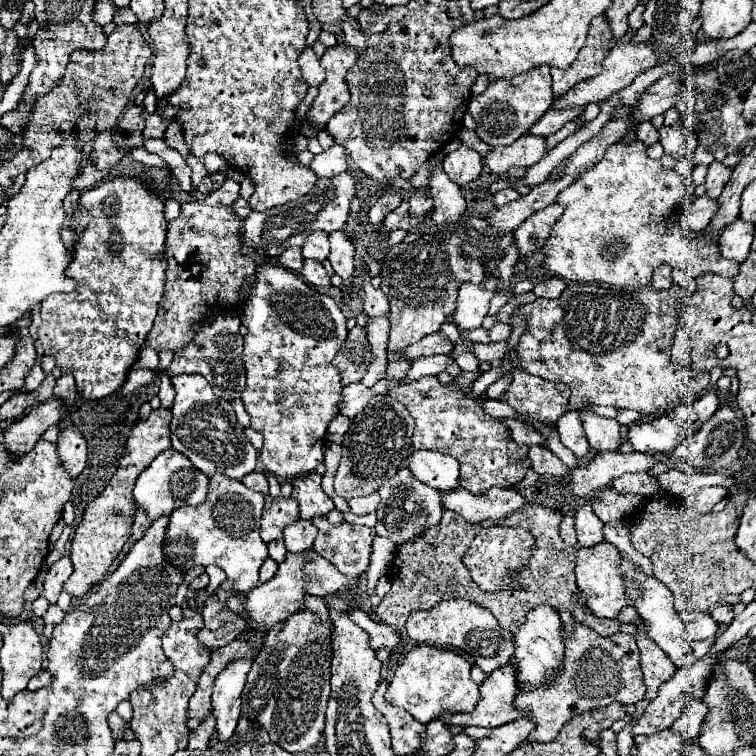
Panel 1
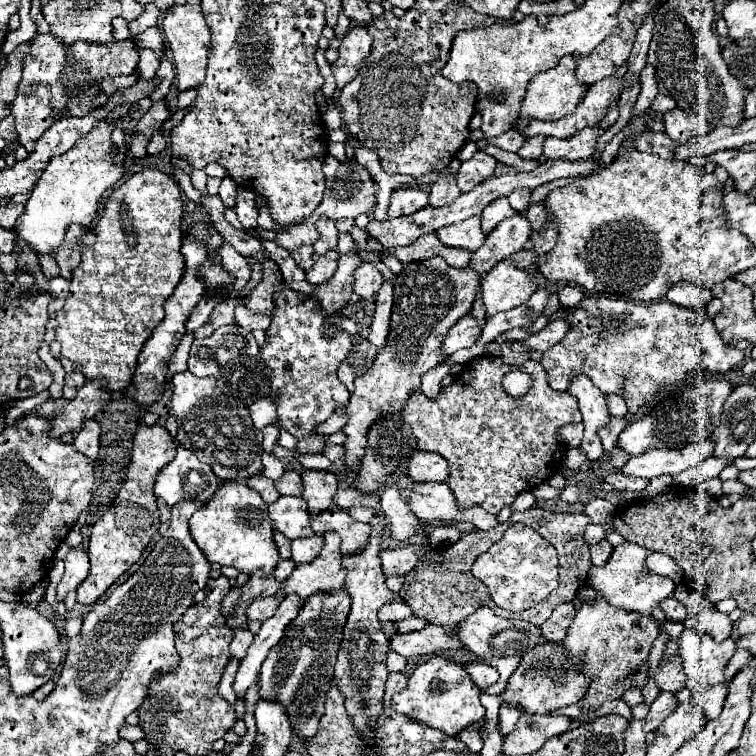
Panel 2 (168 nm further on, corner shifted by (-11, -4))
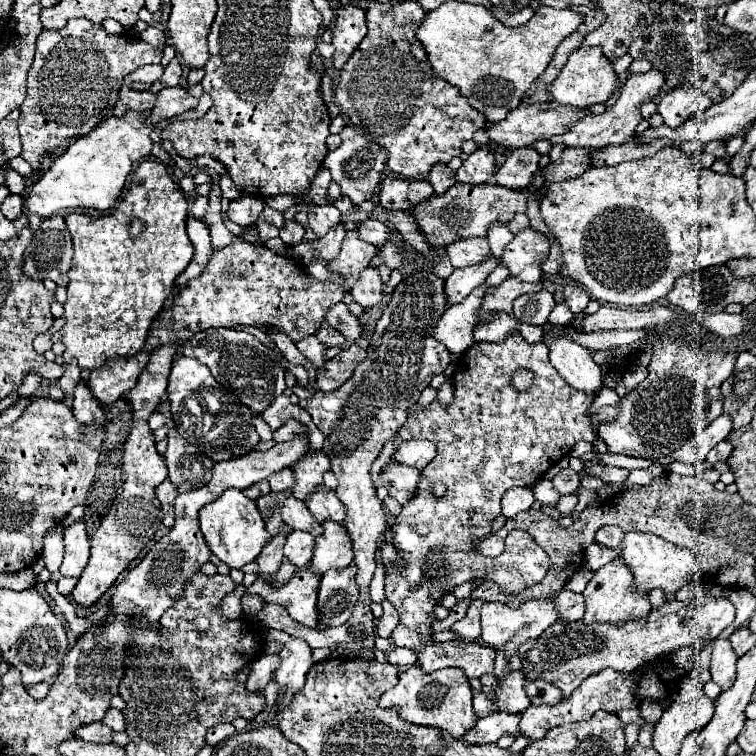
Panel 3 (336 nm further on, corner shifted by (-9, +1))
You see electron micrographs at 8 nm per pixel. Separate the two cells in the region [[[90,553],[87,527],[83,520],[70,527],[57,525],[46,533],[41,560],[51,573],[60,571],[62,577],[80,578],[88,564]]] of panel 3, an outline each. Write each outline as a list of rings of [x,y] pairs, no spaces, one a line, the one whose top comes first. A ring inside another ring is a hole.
[[[83,520],[63,528],[64,556],[59,571],[62,577],[80,578],[88,564],[90,545]]]
[[[57,525],[46,533],[46,537],[44,537],[44,550],[40,558],[44,561],[45,568],[48,569],[50,574],[59,571],[64,552],[63,527]]]

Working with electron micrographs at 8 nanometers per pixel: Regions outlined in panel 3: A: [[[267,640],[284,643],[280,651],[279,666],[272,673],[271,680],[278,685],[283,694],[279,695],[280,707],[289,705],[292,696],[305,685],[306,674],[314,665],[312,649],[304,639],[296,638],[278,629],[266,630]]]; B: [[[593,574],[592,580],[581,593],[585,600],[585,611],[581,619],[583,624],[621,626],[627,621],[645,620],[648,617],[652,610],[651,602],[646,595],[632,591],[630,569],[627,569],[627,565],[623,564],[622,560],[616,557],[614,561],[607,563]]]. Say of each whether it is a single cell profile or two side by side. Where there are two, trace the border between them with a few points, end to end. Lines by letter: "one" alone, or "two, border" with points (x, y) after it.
A: one
B: one

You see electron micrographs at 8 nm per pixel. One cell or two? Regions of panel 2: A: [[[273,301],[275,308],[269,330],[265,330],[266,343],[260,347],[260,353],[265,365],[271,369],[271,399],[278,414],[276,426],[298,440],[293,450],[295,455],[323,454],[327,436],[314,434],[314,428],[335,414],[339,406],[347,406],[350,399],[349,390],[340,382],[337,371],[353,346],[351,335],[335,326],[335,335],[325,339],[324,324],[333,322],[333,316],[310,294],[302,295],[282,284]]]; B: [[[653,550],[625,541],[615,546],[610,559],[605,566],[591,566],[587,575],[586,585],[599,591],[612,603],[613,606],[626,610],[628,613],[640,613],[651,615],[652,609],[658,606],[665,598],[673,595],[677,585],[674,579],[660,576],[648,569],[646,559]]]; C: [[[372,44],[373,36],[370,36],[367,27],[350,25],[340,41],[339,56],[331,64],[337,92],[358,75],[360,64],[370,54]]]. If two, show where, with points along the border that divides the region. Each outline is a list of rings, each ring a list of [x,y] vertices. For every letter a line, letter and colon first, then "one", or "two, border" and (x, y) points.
A: one
B: one
C: one

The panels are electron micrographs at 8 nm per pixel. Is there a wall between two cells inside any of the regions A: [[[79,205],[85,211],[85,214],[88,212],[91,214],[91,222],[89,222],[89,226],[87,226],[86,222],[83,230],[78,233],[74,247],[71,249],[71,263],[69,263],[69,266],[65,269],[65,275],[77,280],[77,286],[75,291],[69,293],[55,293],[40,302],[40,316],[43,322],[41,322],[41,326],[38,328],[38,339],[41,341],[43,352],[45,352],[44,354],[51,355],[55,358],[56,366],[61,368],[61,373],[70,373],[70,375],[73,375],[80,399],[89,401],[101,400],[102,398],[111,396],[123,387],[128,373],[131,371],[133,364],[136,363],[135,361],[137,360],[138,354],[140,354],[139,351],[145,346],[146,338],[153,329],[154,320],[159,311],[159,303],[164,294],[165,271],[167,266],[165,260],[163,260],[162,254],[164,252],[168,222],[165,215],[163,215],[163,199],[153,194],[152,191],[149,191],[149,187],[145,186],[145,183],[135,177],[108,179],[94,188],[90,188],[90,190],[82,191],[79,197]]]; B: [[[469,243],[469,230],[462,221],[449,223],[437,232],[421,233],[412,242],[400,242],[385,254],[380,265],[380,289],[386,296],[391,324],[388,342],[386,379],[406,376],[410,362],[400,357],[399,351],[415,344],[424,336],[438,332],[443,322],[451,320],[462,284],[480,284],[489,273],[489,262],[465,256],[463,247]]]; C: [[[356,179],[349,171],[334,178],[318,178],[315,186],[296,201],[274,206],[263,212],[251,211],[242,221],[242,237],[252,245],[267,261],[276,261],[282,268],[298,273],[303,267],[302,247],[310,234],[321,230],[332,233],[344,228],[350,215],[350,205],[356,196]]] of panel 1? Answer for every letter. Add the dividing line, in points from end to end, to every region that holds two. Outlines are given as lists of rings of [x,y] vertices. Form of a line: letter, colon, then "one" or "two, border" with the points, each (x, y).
A: one
B: one
C: two, border (301, 247), (295, 245), (288, 247), (277, 257), (276, 261)

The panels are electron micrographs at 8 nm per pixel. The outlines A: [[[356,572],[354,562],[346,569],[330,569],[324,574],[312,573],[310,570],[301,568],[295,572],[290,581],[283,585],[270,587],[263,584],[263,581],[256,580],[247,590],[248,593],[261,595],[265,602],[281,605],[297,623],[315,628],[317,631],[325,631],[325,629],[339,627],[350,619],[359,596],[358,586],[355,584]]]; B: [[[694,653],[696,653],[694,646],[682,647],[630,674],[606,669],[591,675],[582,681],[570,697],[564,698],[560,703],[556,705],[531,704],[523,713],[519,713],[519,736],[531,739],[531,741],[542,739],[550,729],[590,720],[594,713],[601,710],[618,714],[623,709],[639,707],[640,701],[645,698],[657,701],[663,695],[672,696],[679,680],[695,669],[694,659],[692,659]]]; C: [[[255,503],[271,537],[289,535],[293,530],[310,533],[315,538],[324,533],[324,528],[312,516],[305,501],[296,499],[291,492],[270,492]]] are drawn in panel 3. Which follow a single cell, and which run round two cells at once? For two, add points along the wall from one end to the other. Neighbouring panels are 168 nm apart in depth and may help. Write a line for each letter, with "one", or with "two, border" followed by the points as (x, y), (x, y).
A: two, border (321, 574), (316, 595), (316, 628)
B: one
C: two, border (290, 493), (283, 501), (280, 517), (285, 524), (293, 529)

